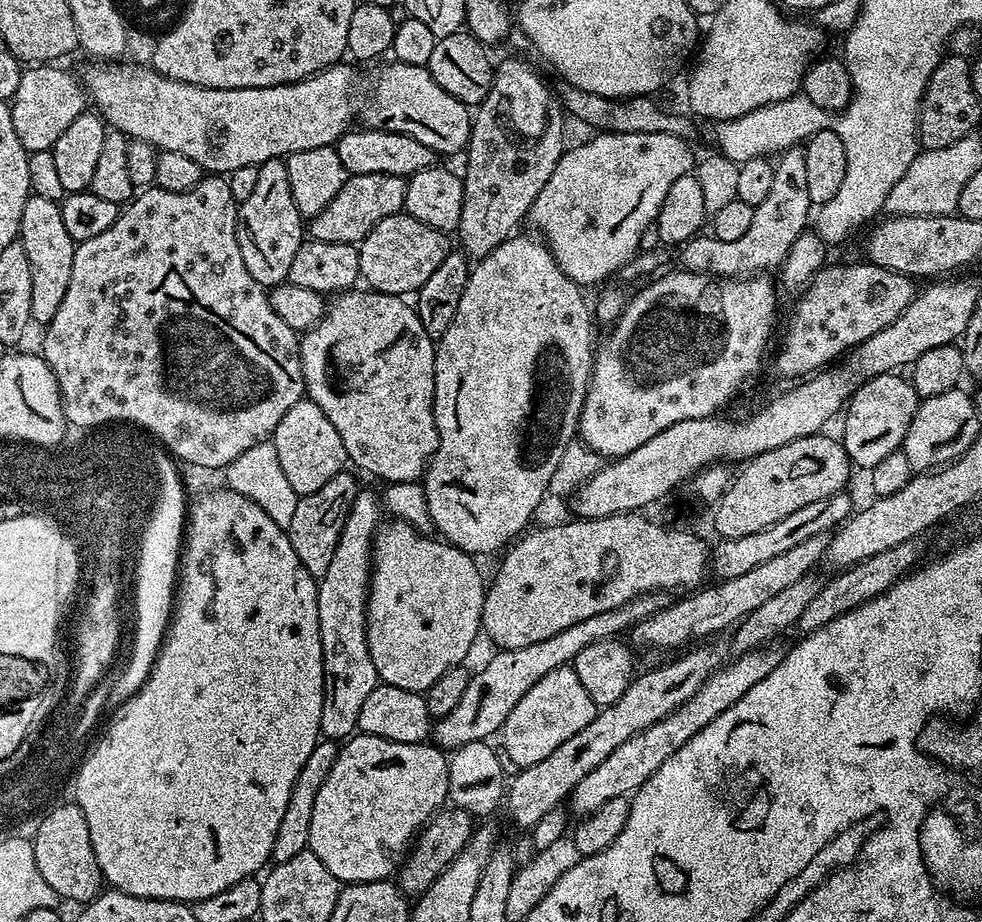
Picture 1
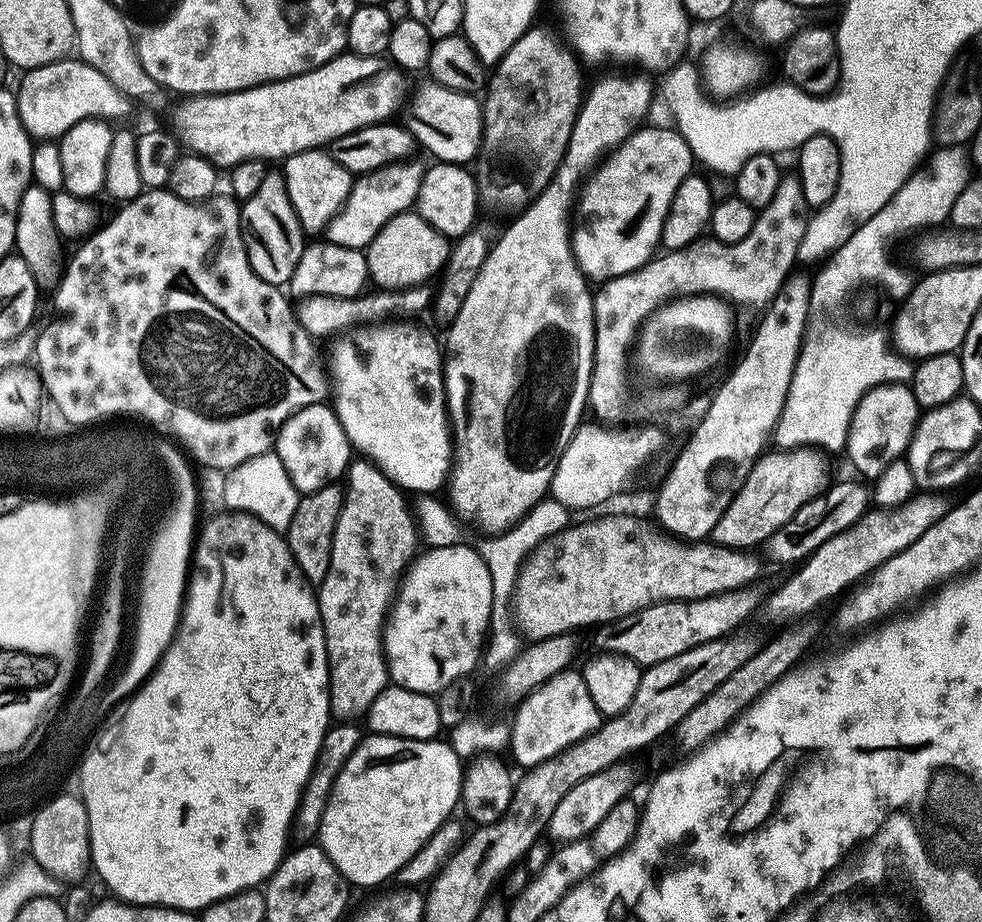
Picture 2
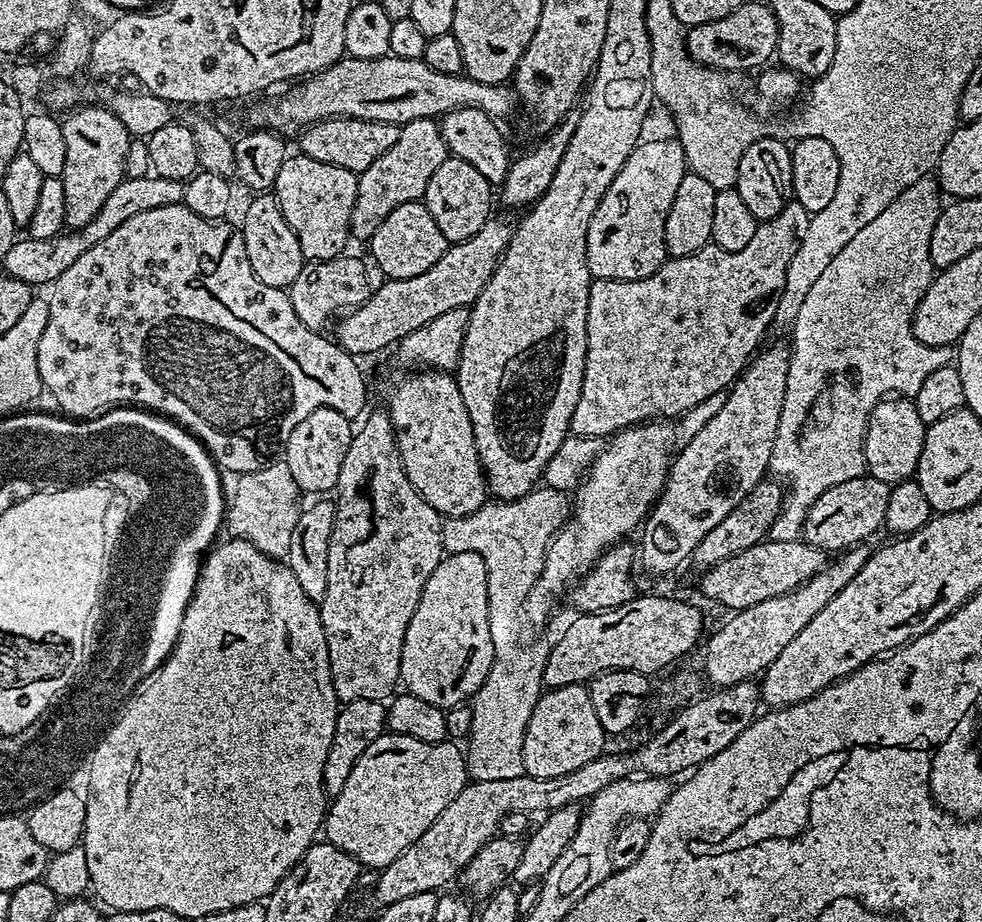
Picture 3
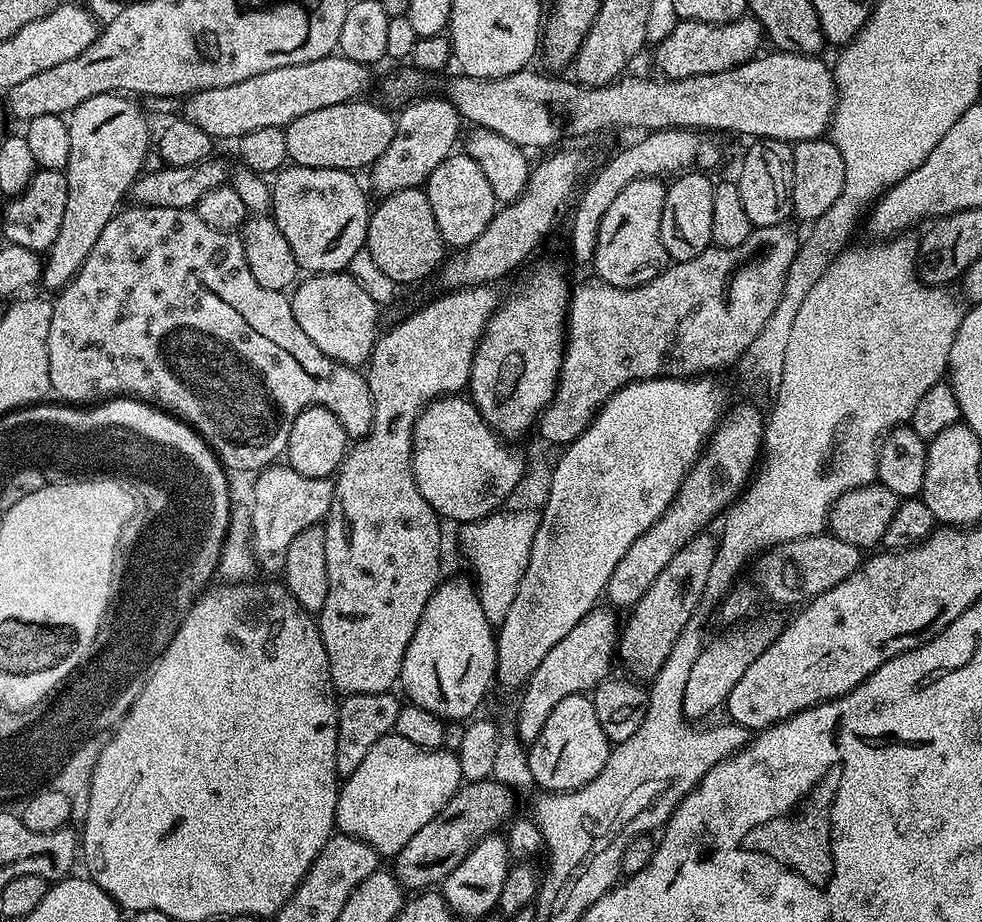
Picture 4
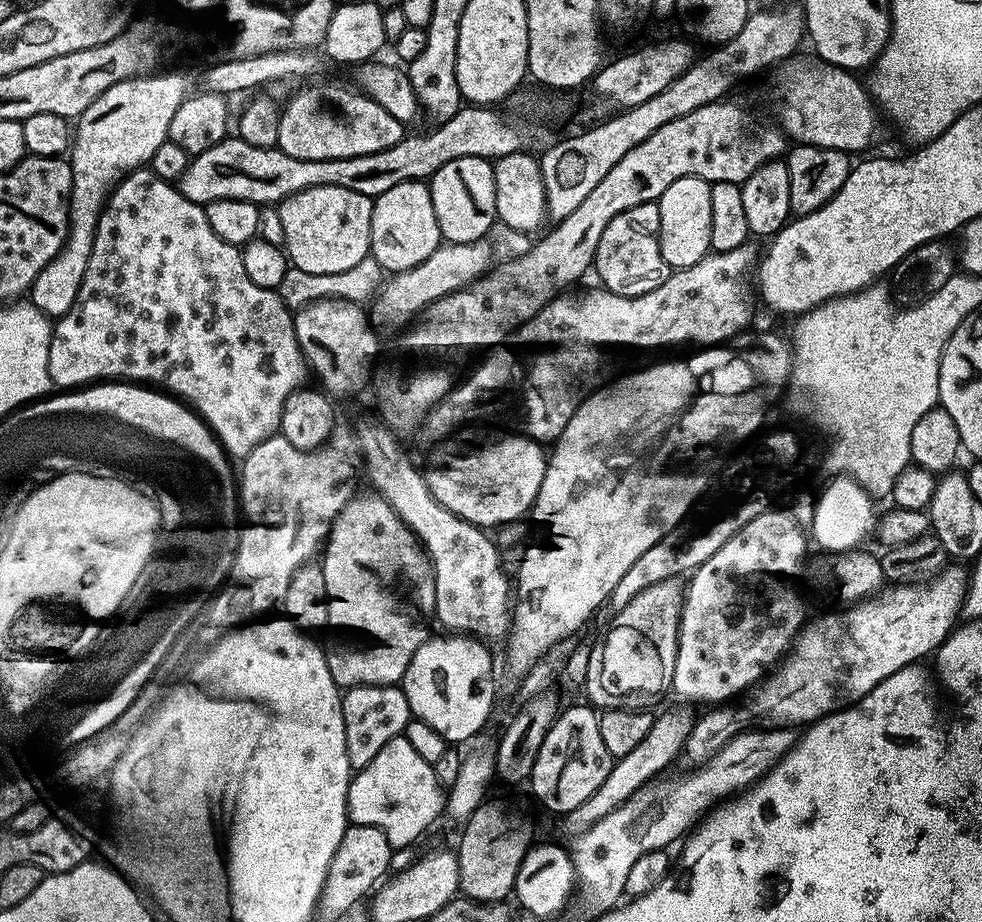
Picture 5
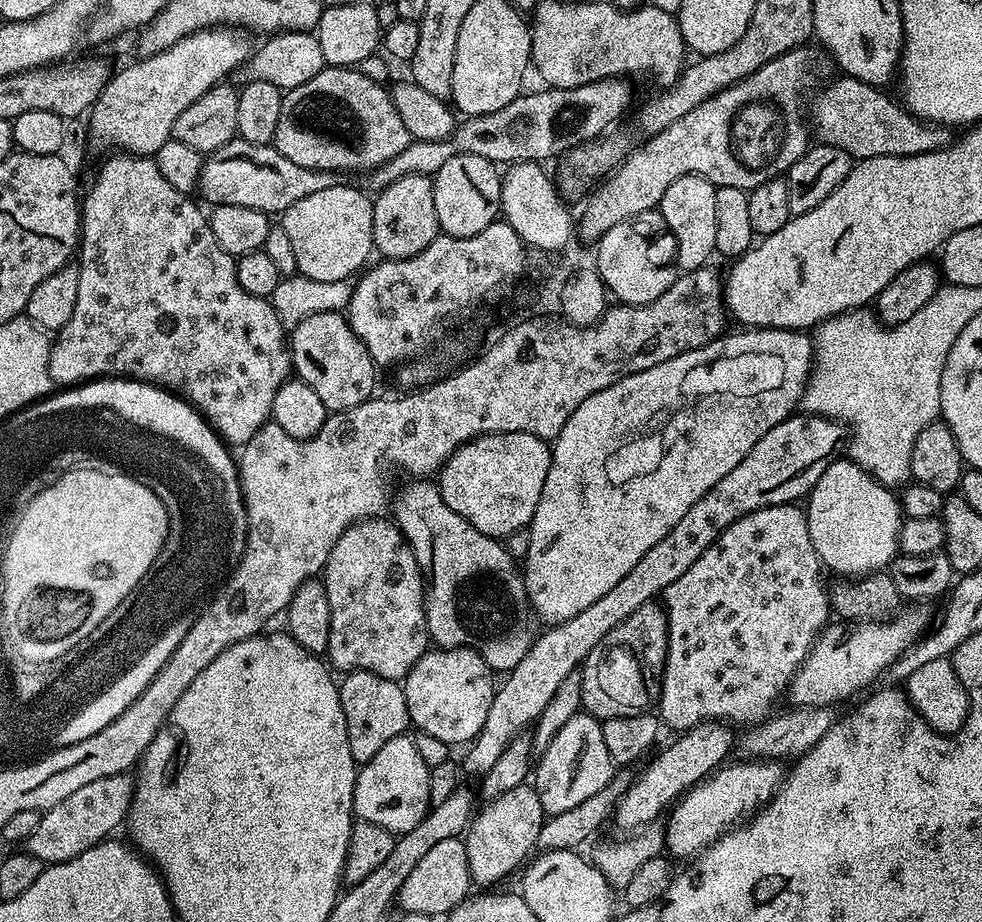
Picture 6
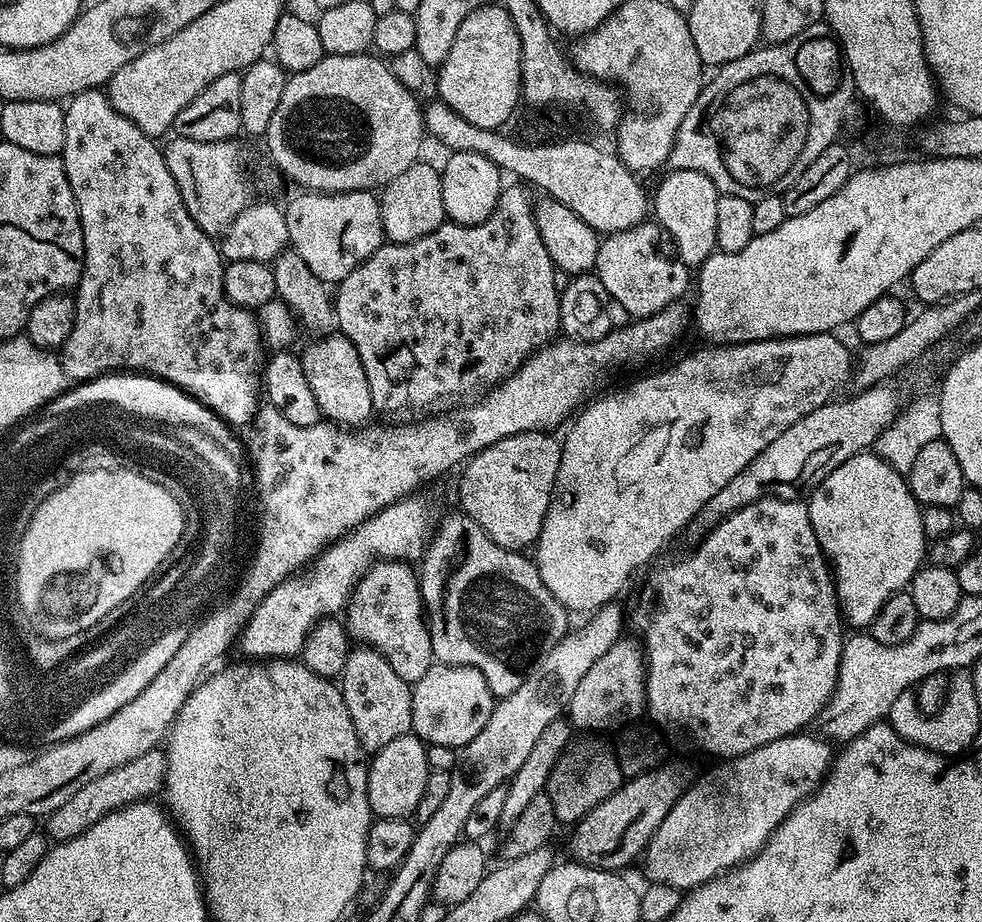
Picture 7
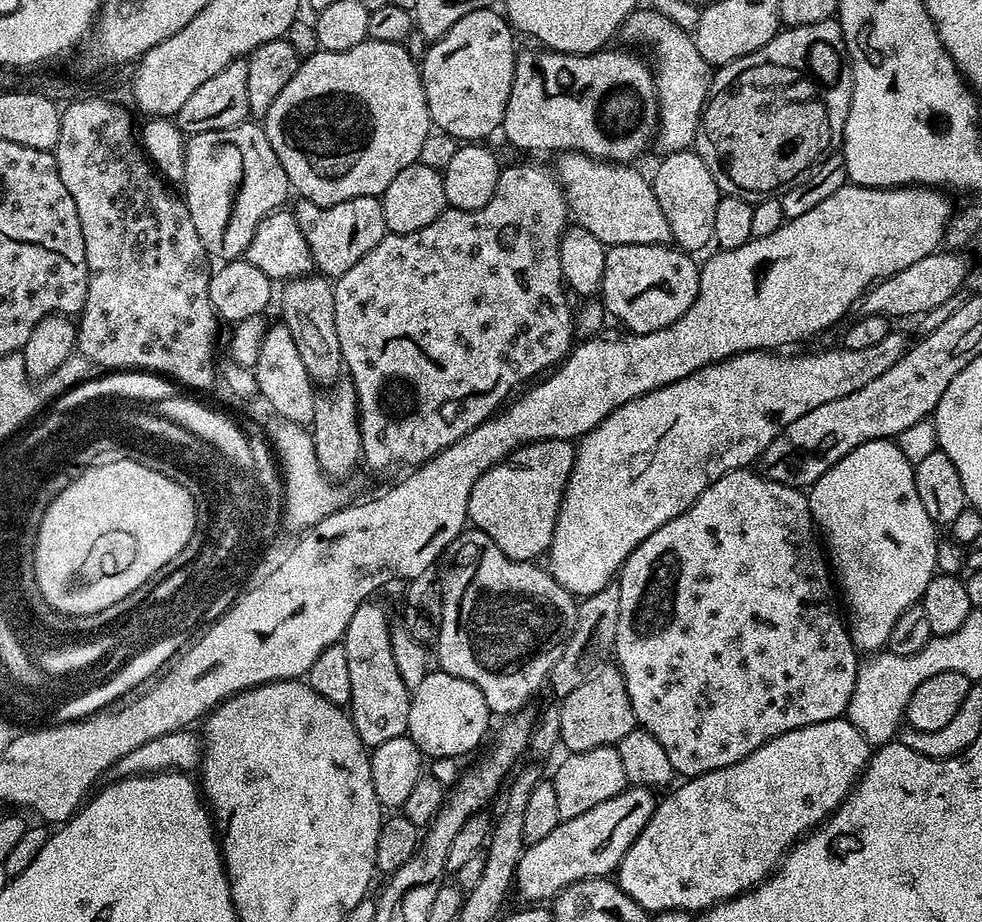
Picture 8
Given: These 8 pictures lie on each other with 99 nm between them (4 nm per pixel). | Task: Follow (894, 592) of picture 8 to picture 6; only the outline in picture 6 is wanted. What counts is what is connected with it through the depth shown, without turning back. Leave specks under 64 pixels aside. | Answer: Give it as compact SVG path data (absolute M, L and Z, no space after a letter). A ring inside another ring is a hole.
M841 458L828 467L826 474L818 478L806 497L806 511L810 526L810 542L818 554L821 565L829 573L837 572L840 578L863 578L873 572L883 572L898 555L902 509L897 493L879 484L866 470L862 470L851 458Z

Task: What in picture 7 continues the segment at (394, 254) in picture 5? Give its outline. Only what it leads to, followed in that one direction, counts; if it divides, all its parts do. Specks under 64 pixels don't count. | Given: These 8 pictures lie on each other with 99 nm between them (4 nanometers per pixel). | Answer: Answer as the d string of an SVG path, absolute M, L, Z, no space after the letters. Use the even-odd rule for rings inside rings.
M417 162L410 166L410 170L402 170L402 174L398 174L398 178L384 185L379 193L385 241L393 244L414 242L445 224L440 172L437 165L435 168L432 164L424 163Z

